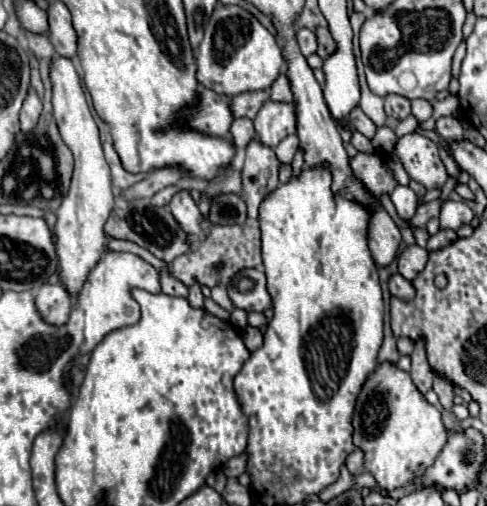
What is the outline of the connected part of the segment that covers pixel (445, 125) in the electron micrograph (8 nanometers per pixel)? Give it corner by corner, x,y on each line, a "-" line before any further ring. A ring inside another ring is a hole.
448,116
448,118
438,118
438,120
436,120
436,132
438,132
442,138
450,140
450,142
460,142
460,140
464,140
464,128
462,128
462,124
460,124
456,118
452,118
452,116

